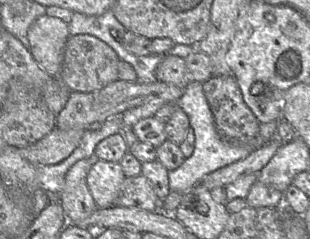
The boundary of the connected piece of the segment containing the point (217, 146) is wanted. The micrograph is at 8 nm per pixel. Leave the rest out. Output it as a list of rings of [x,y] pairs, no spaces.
[[[190,81],[182,96],[174,102],[188,116],[190,127],[194,132],[195,144],[191,156],[185,158],[184,162],[173,171],[169,172],[169,189],[171,192],[185,193],[209,174],[216,170],[244,159],[253,150],[249,146],[232,144],[224,140],[214,124],[214,117],[208,105],[207,99],[203,92],[203,83],[200,81]]]

